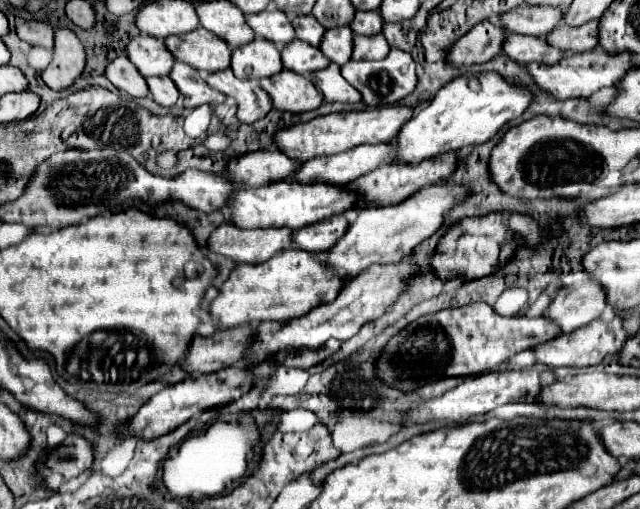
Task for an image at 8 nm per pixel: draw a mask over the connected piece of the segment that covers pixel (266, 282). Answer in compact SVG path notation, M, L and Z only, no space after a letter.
M290 248L260 264L240 264L220 288L220 296L212 302L210 312L220 318L218 328L240 326L244 322L284 322L308 314L308 310L320 306L320 302L332 302L332 298L340 294L340 286L344 286L344 278L336 278L318 254Z

